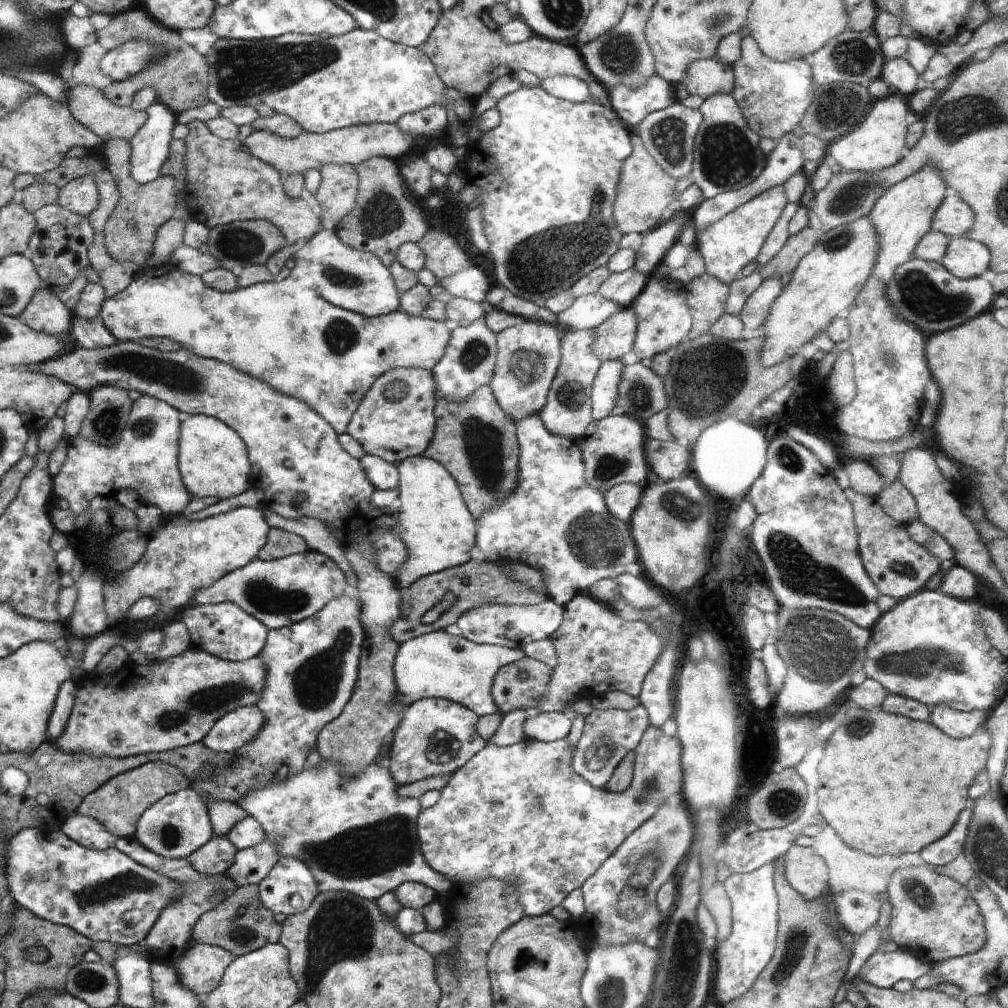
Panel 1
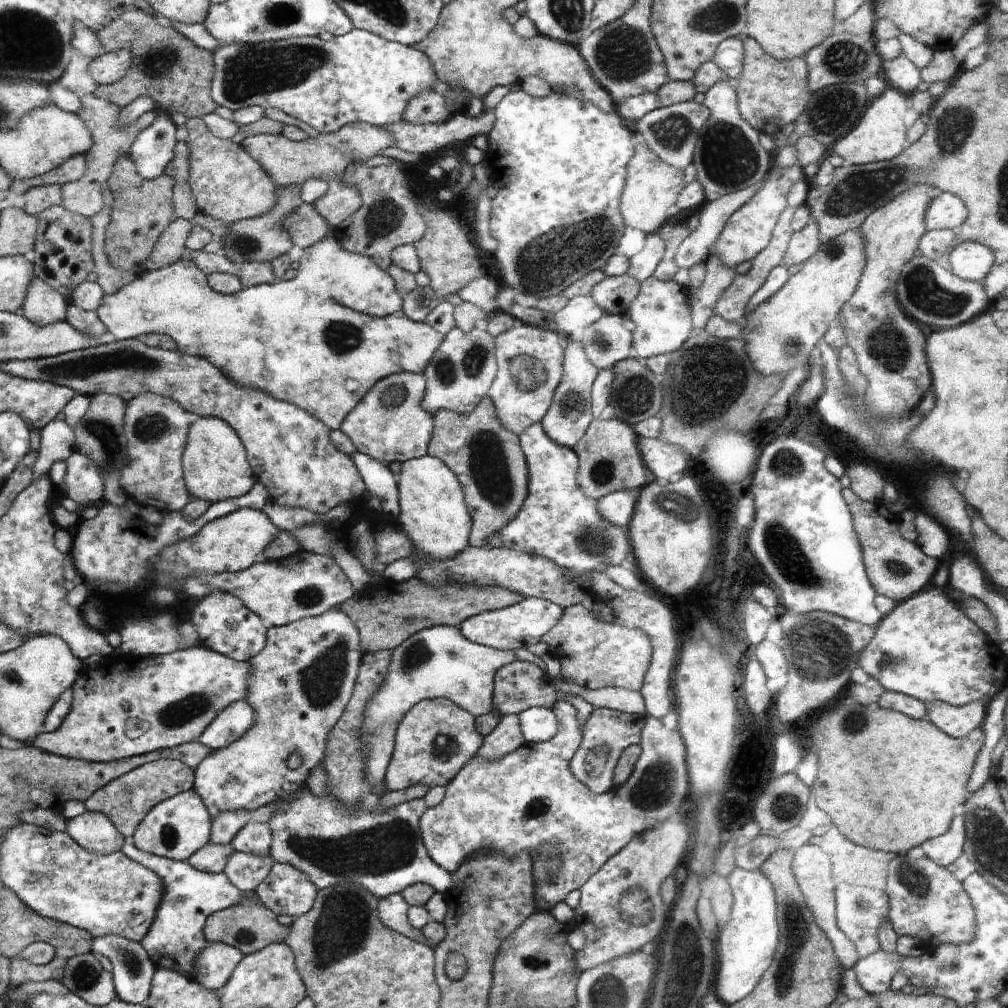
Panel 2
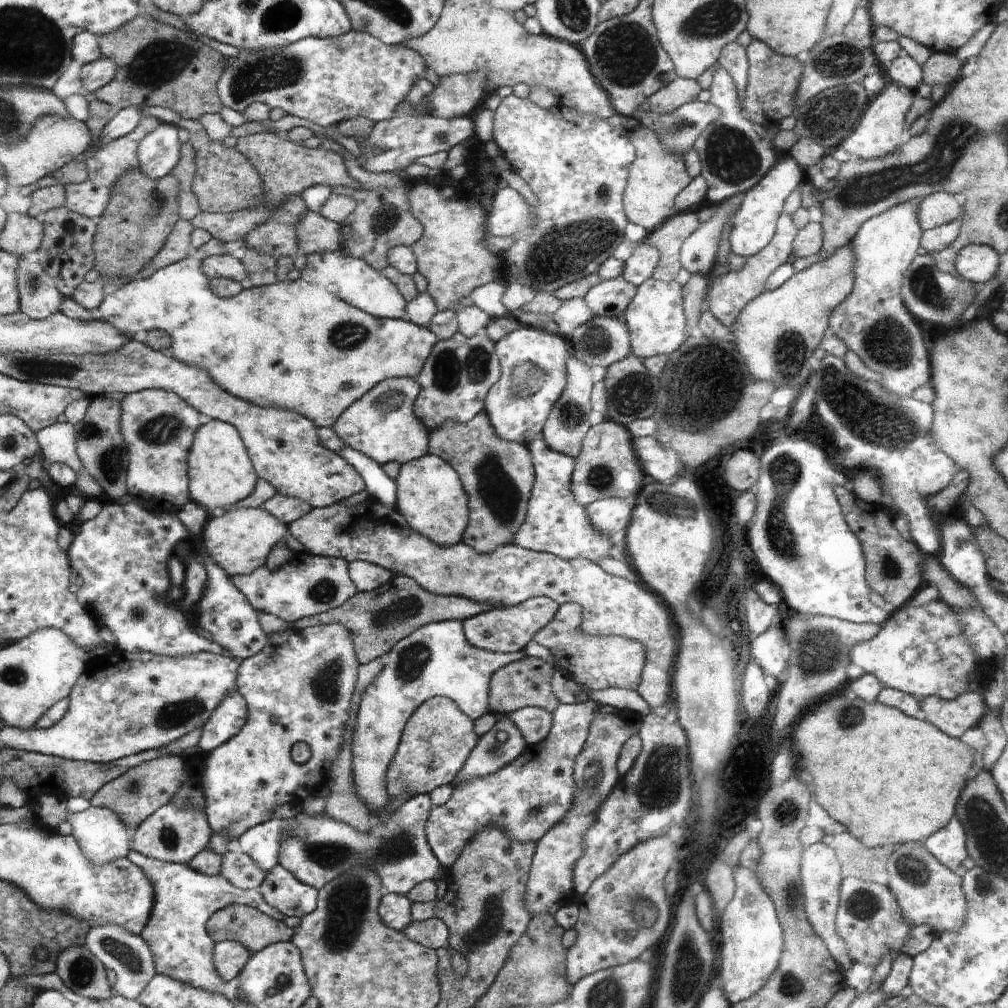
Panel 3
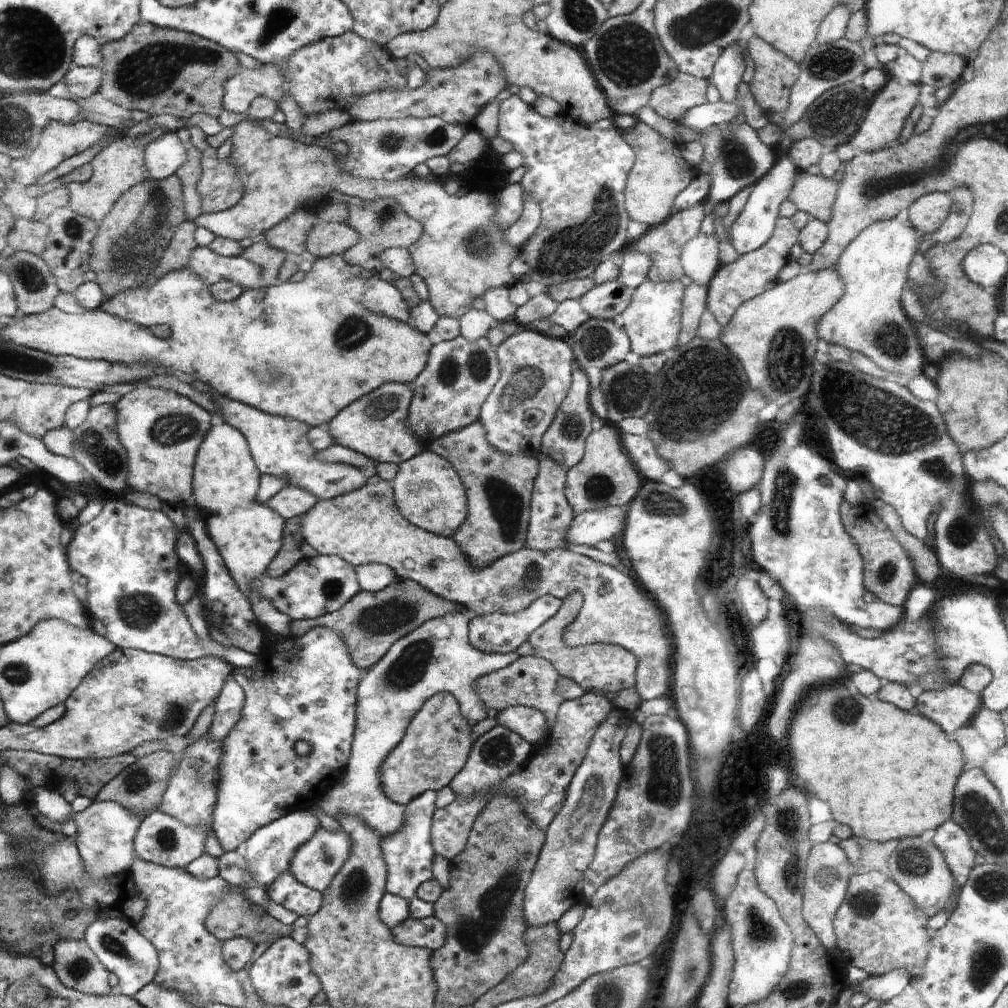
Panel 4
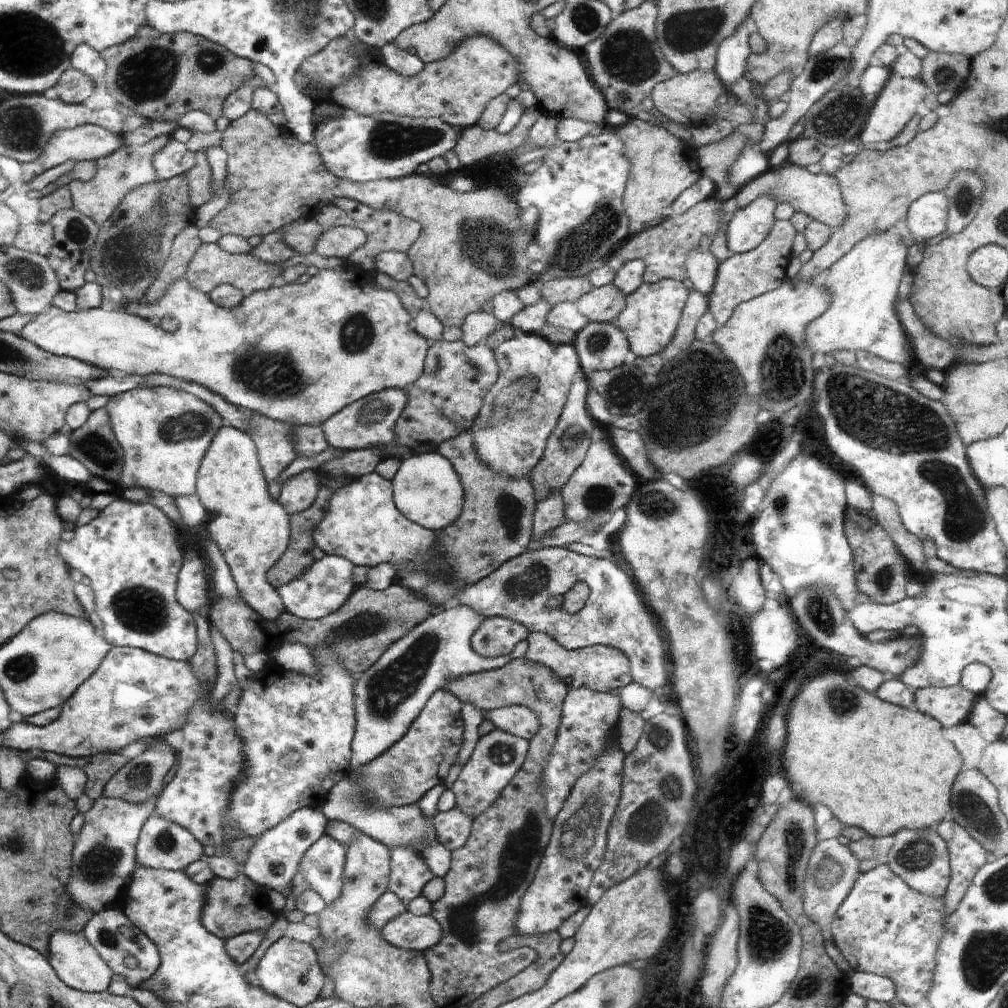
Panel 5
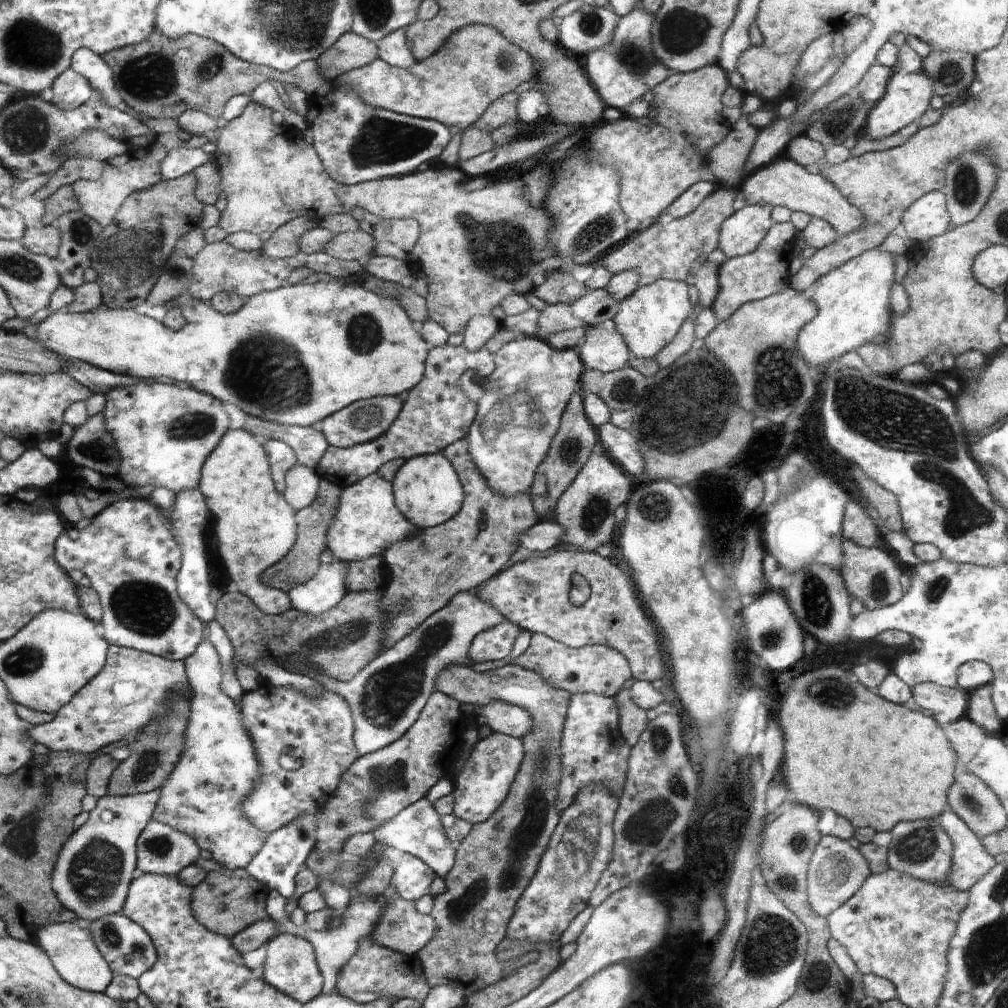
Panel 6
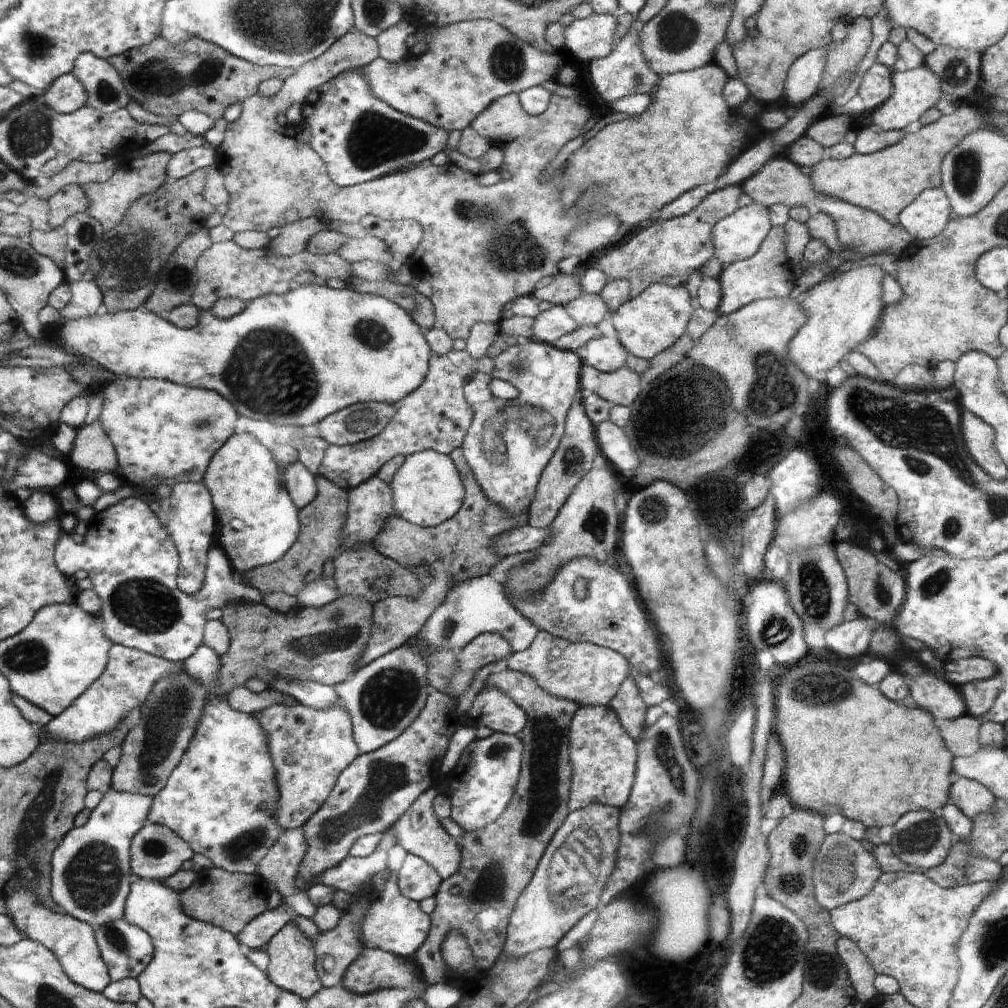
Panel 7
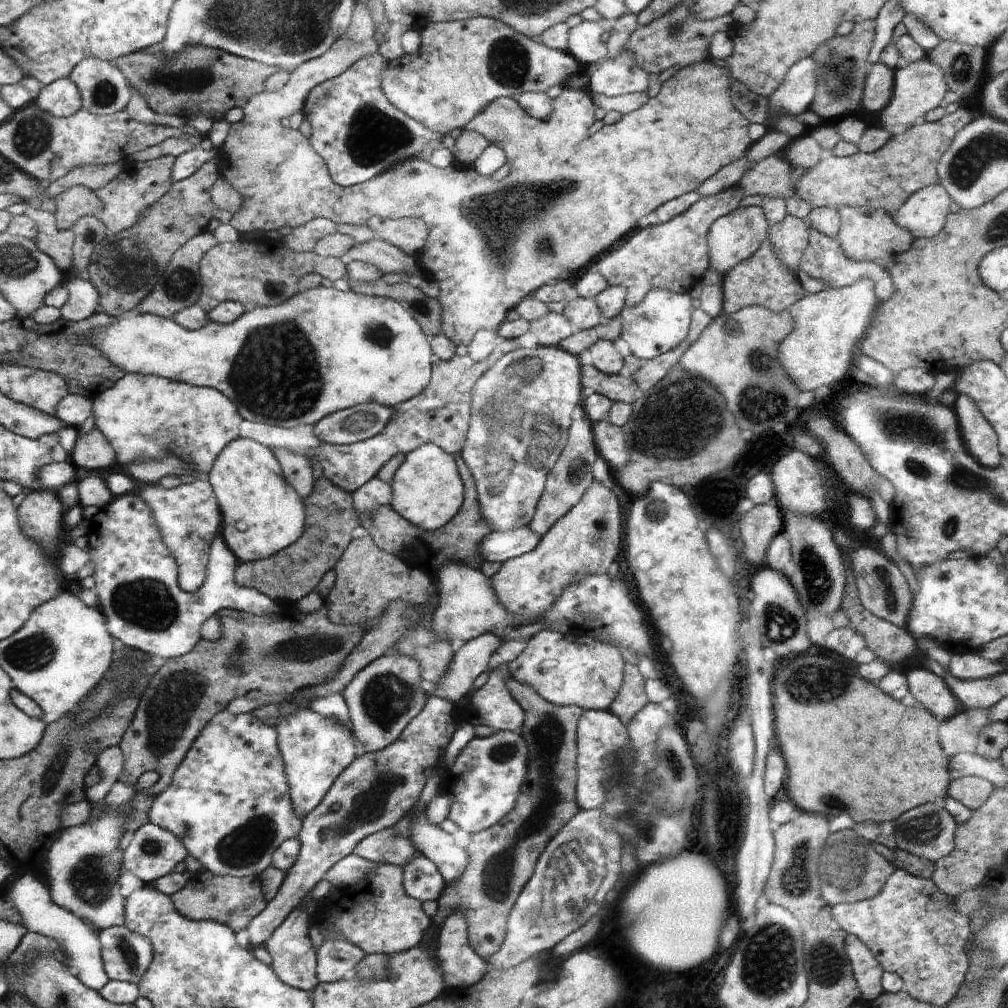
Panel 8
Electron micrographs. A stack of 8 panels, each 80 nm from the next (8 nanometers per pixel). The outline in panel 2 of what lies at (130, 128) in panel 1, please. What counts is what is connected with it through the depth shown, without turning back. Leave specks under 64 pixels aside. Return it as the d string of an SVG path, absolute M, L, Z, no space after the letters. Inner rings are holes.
M82 94L79 98L81 109L77 113L78 118L82 119L82 122L85 122L85 126L92 132L94 146L86 154L88 157L88 168L85 170L85 175L79 180L68 182L61 187L62 202L60 202L60 205L65 210L90 219L94 214L100 212L104 206L102 190L109 181L110 174L113 173L116 160L120 158L120 154L130 153L130 146L133 146L133 143L137 141L138 134L141 134L142 130L146 130L154 122L156 111L146 112L134 124L124 126L120 122L122 108L118 108L116 104L107 102L105 99L97 98L94 94Z

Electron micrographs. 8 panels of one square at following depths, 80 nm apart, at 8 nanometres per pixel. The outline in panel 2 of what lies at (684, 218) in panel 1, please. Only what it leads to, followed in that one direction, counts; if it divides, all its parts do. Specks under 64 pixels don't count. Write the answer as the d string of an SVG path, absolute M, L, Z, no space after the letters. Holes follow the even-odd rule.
M659 231L648 235L642 251L630 259L630 268L627 274L636 278L640 283L646 278L650 278L657 270L665 250L666 244L664 244L662 234Z

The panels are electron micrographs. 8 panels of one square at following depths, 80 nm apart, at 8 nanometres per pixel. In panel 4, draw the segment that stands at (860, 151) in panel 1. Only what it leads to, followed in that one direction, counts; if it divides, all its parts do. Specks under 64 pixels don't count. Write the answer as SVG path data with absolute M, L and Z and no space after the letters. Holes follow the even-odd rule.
M888 79L884 88L876 96L871 97L860 130L852 136L849 141L850 146L858 148L861 152L874 152L884 149L890 142L898 142L905 121L909 118L912 108L918 103L920 89L920 84L902 84L898 80Z

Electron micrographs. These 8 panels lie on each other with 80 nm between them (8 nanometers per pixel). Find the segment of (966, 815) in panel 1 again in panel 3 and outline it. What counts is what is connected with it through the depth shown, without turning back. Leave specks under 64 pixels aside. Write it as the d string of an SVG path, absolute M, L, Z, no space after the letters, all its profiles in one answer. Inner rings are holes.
M954 816L946 828L934 832L922 846L943 866L961 876L962 862L969 858L969 854L966 850L966 833L958 816Z

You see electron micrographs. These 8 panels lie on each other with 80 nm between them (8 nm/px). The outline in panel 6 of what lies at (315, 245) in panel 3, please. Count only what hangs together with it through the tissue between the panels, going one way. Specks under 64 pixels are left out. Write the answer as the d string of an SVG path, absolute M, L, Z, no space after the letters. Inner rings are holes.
M359 229L355 232L336 235L324 252L336 259L362 263L371 257L374 250L375 239L373 236Z

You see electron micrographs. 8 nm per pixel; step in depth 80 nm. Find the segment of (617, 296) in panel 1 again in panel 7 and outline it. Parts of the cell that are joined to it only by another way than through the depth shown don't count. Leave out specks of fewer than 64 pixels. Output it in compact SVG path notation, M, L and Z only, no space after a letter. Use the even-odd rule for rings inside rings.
M582 293L565 305L565 310L579 326L595 326L610 317L610 310L600 294Z

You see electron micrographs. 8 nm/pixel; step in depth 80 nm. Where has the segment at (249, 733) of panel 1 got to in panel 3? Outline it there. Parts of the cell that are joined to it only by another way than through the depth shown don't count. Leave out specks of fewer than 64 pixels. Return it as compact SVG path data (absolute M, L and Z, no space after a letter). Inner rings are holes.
M237 691L229 694L203 726L197 747L204 754L210 753L241 733L248 720L249 706L245 699Z

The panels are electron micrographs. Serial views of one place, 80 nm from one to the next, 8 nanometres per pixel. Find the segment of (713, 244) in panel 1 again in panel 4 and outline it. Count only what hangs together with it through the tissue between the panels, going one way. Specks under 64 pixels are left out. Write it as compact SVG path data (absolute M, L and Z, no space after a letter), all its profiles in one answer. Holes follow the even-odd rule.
M784 135L779 137L777 145L774 147L775 163L772 169L756 184L753 185L752 192L744 204L743 212L734 220L730 228L731 244L739 255L748 254L761 248L772 238L776 222L780 217L780 204L790 198L792 184L796 180L799 169L792 162L789 156L792 140Z

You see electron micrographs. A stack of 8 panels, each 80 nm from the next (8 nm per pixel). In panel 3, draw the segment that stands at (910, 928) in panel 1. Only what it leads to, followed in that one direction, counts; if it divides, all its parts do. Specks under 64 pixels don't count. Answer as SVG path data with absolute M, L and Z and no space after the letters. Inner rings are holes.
M908 842L892 852L887 867L887 888L894 894L898 902L898 910L902 912L902 918L910 924L911 929L927 927L934 937L946 934L948 930L952 934L956 930L962 930L962 924L966 918L966 896L962 892L961 876L943 866L922 845Z

